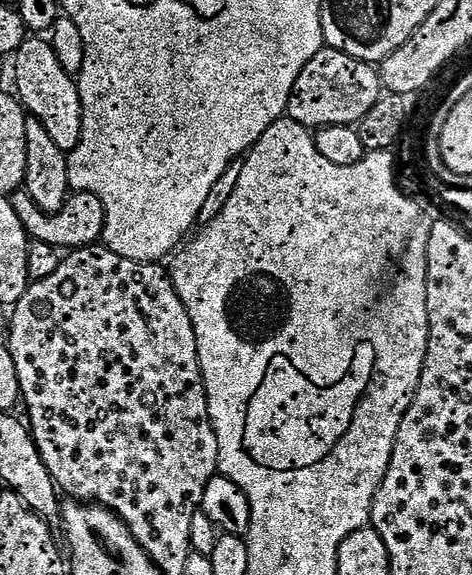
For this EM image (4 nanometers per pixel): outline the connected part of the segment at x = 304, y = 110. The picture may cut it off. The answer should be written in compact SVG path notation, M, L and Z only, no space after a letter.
M319 50L302 68L288 101L287 117L309 128L321 126L356 126L366 112L378 104L382 93L379 69L371 62L363 62L344 50Z

